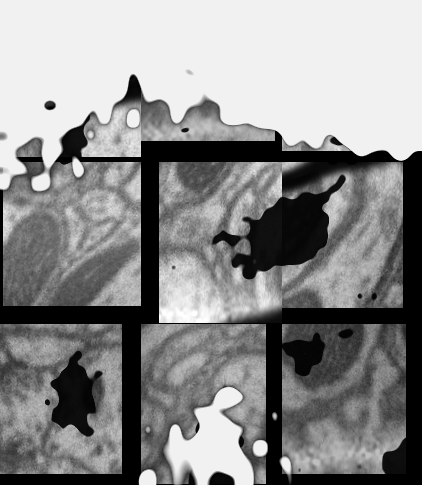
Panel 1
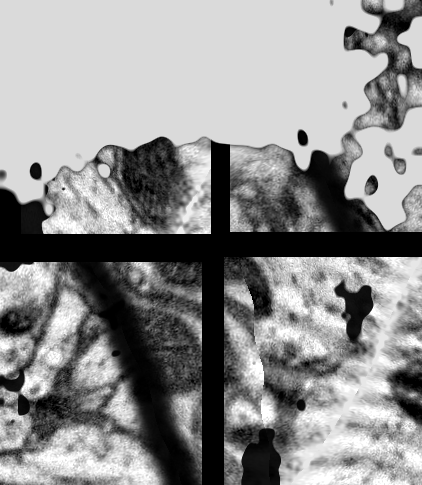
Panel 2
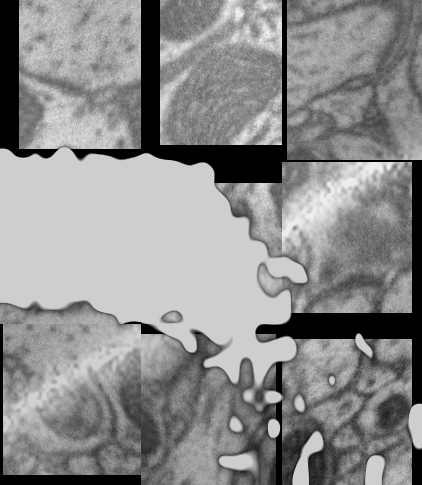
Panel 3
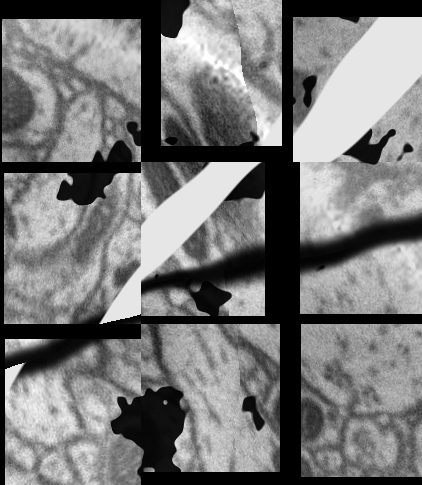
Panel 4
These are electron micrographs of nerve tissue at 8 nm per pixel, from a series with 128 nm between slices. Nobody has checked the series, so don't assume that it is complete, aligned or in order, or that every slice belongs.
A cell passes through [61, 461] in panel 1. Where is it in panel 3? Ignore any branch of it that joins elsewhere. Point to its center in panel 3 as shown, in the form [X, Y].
[117, 464]

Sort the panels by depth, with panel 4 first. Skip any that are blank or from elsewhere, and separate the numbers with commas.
4, 3, 2, 1

